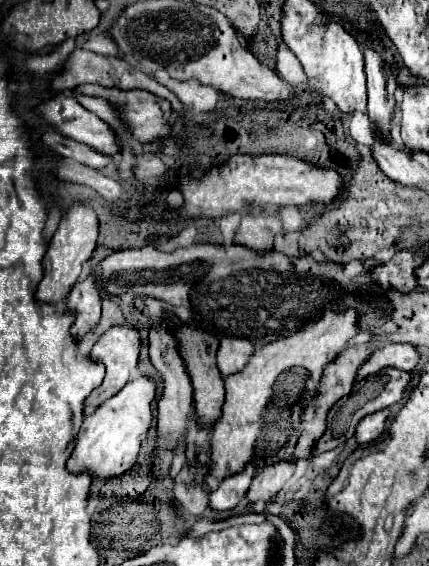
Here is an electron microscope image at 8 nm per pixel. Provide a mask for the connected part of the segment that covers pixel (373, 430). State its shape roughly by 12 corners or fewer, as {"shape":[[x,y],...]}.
{"shape":[[390,410],[368,414],[356,426],[358,444],[376,442]]}

